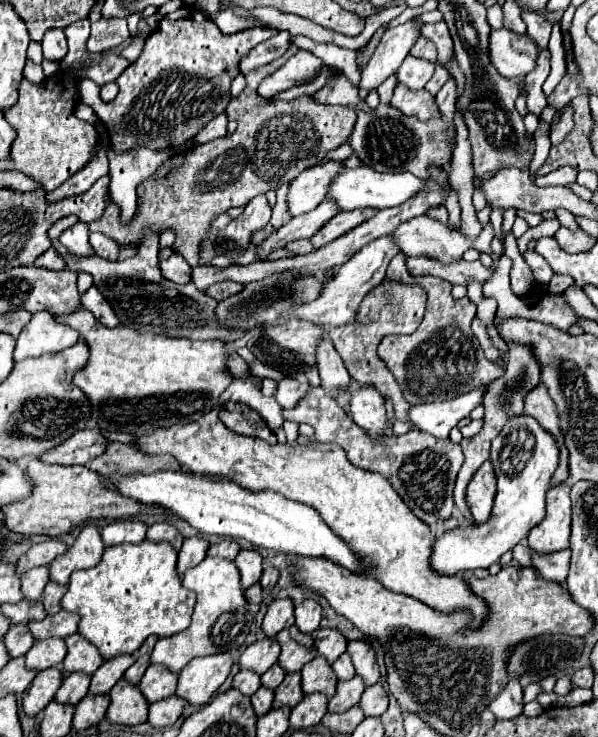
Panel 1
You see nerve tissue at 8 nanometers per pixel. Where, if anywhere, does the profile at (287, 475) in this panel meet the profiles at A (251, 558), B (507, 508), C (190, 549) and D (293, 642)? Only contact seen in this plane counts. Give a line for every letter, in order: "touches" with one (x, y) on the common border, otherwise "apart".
A: apart
B: touches (432, 569)
C: apart
D: apart

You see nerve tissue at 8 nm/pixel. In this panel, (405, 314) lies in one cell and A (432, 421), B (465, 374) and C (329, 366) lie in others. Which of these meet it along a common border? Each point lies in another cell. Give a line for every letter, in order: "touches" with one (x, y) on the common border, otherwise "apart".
A: touches (405, 412)
B: touches (402, 334)
C: touches (341, 358)

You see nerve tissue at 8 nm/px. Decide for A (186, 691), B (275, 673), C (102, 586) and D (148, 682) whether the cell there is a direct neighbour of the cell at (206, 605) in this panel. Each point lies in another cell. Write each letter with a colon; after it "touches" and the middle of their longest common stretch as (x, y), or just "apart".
A: touches (204, 655)
B: apart
C: touches (191, 614)
D: touches (166, 666)

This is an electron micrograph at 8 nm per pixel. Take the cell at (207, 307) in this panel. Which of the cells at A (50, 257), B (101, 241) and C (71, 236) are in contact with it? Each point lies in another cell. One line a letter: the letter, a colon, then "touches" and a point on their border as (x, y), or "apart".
A: touches (59, 256)
B: touches (104, 258)
C: touches (71, 252)

